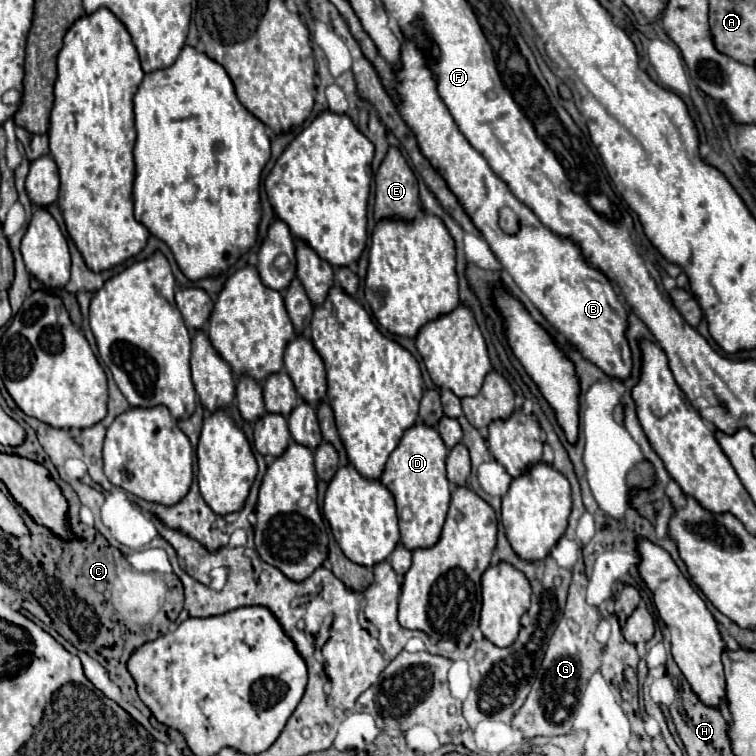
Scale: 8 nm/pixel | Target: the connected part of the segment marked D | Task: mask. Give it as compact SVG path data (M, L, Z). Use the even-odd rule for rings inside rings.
M423 424L411 426L399 446L391 452L387 466L381 476L381 484L395 498L399 528L401 528L401 546L407 550L431 548L437 544L447 508L449 508L449 480L445 476L445 458L447 448L435 428L423 428Z

